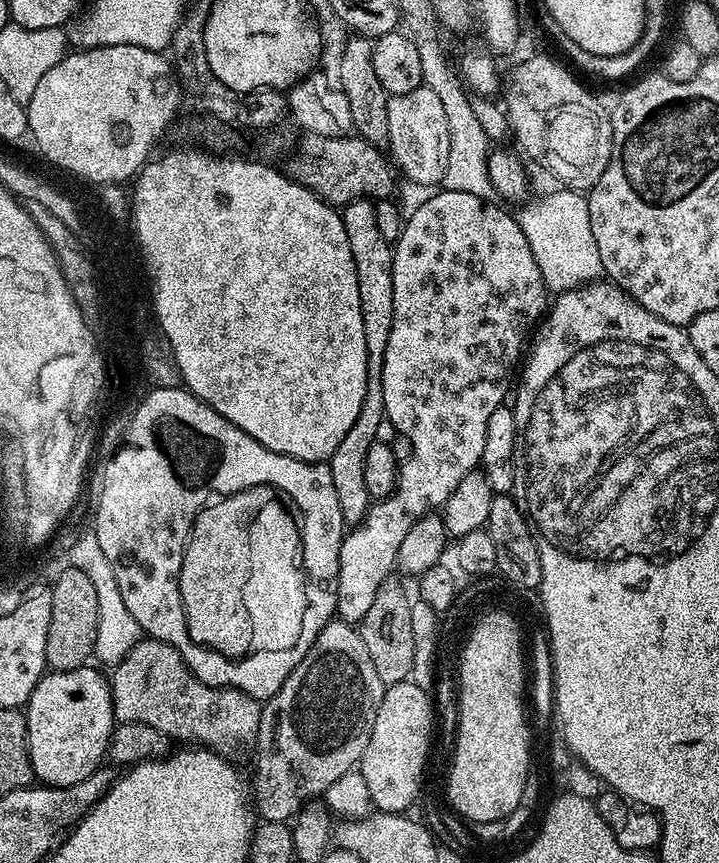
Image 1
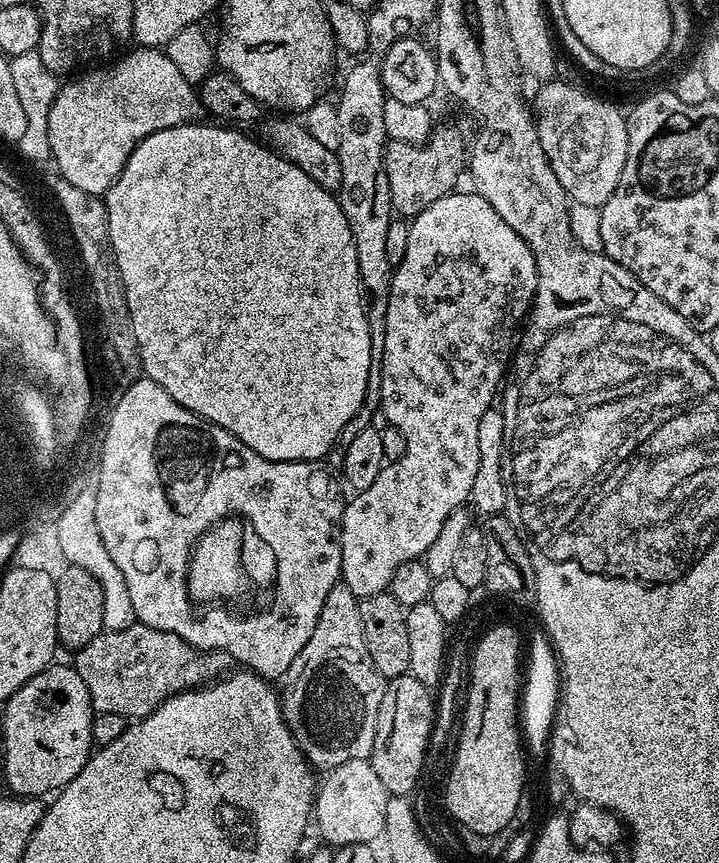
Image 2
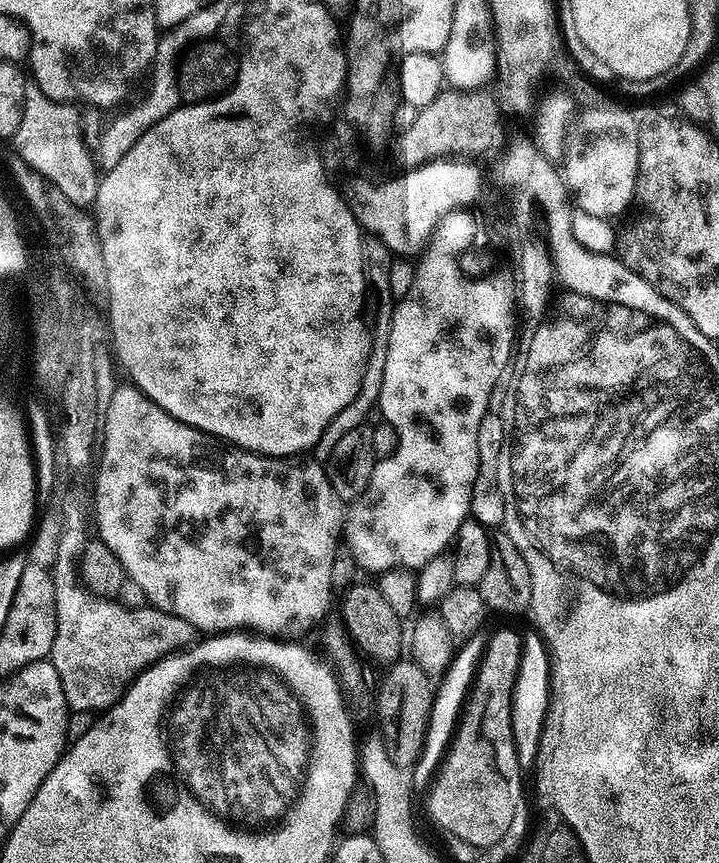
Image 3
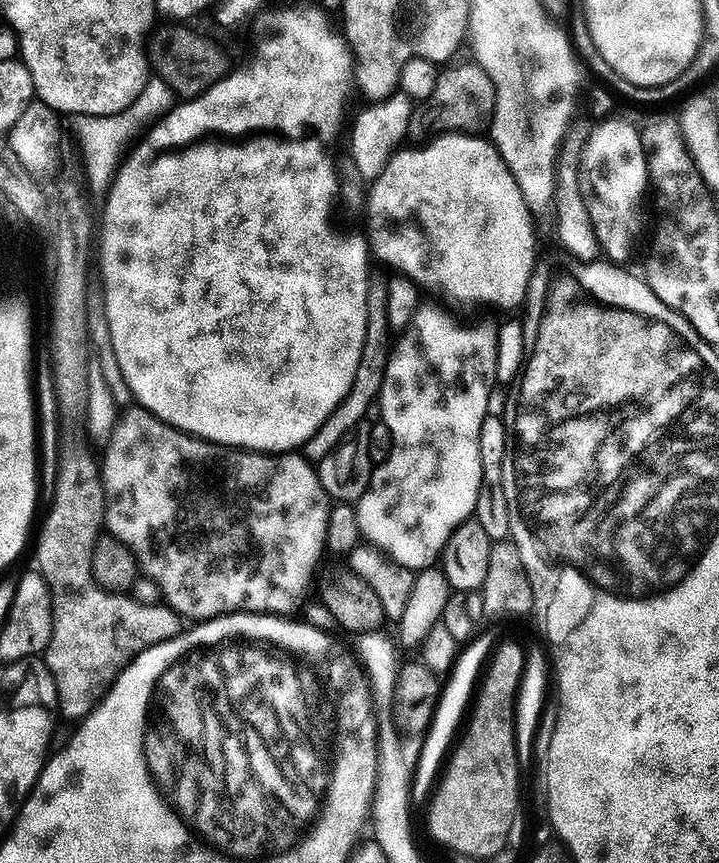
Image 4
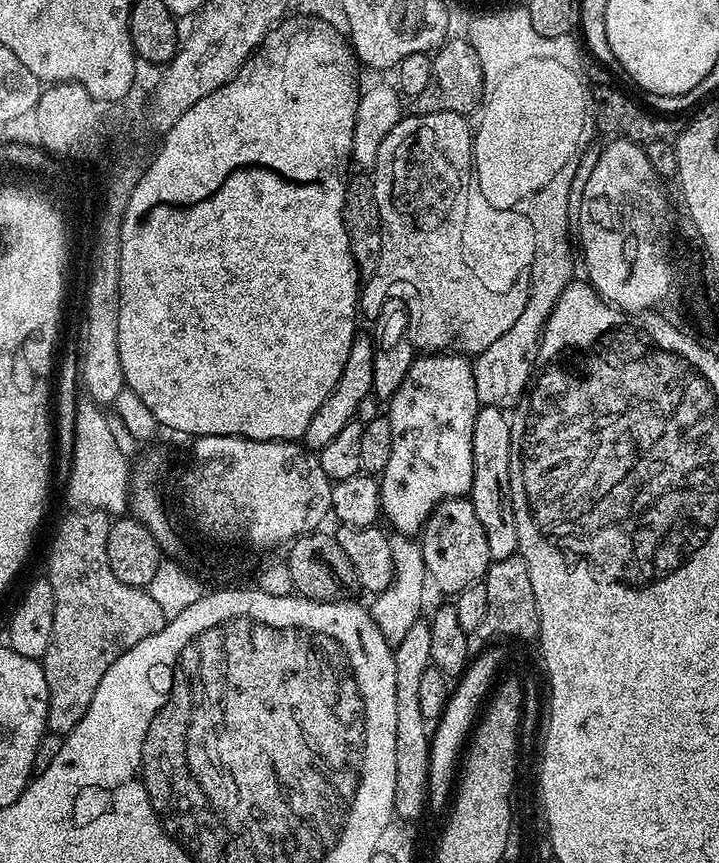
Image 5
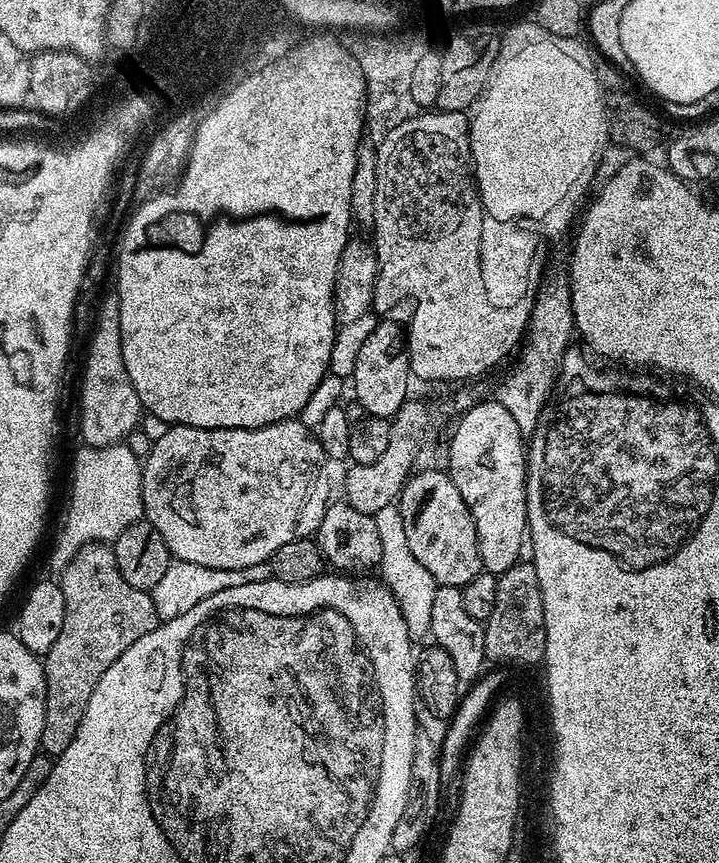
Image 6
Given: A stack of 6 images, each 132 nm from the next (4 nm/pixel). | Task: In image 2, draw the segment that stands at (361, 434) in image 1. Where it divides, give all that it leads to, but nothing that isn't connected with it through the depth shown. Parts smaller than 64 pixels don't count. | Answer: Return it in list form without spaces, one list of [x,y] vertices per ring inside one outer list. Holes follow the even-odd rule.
[[[367,58],[357,59],[356,65],[348,72],[348,77],[344,80],[344,89],[340,92],[340,100],[335,101],[336,113],[338,114],[338,138],[340,139],[340,145],[336,147],[336,156],[340,159],[340,165],[342,166],[342,182],[340,183],[340,191],[338,193],[338,199],[340,201],[340,209],[342,214],[346,214],[346,222],[350,226],[350,234],[354,238],[354,250],[356,251],[356,257],[358,258],[358,270],[360,271],[360,282],[363,291],[366,293],[367,299],[370,303],[367,305],[366,311],[368,313],[368,325],[370,326],[370,378],[368,379],[368,385],[366,386],[366,398],[362,402],[362,406],[358,410],[358,414],[354,414],[354,418],[350,418],[350,422],[346,422],[346,426],[340,431],[339,443],[341,445],[349,444],[354,442],[354,437],[358,434],[362,434],[362,430],[370,428],[370,418],[373,417],[374,410],[378,410],[380,406],[380,367],[382,366],[382,354],[384,353],[384,331],[386,330],[386,306],[388,305],[388,287],[392,284],[392,273],[394,266],[390,262],[390,258],[386,258],[386,230],[390,230],[390,222],[394,218],[392,210],[392,195],[390,194],[390,186],[386,182],[386,170],[384,169],[384,145],[389,139],[386,126],[384,125],[384,101],[386,99],[386,93],[384,91],[384,77],[382,75],[382,64],[379,59],[366,60]]]

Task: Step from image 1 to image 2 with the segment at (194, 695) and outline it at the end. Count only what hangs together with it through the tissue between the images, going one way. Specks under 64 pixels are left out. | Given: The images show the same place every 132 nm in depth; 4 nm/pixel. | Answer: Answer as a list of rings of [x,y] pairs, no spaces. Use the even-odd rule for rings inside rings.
[[[139,622],[131,624],[126,630],[105,630],[98,633],[84,648],[79,649],[75,656],[76,673],[82,678],[82,682],[86,682],[86,690],[90,690],[93,709],[106,714],[122,714],[126,718],[149,716],[162,701],[169,700],[174,694],[187,692],[190,688],[201,687],[217,679],[234,664],[230,654],[204,652],[200,648],[190,646],[190,642],[182,642],[178,634],[154,630]]]

